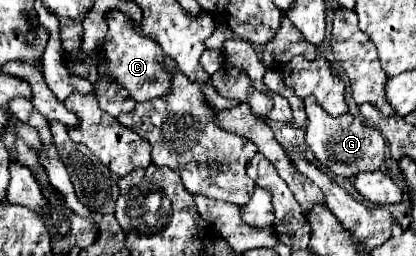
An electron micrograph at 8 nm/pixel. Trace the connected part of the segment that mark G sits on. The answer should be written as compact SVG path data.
M312 96L304 98L304 104L306 104L306 116L308 116L306 144L322 166L326 166L332 174L344 176L344 178L354 178L360 172L380 170L384 162L386 142L376 128L366 126L358 116L352 116L352 114L342 114L334 118L326 114L316 104L316 100L312 100Z

